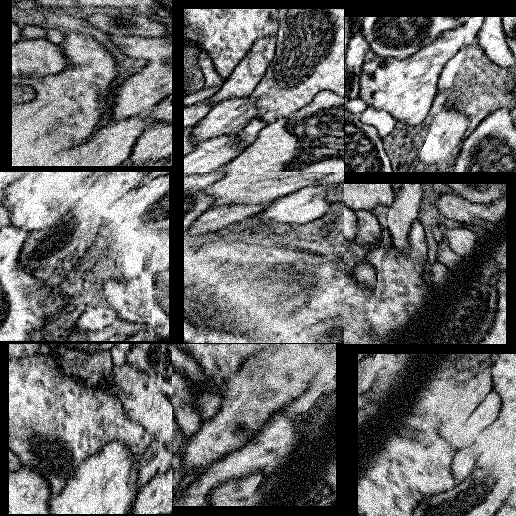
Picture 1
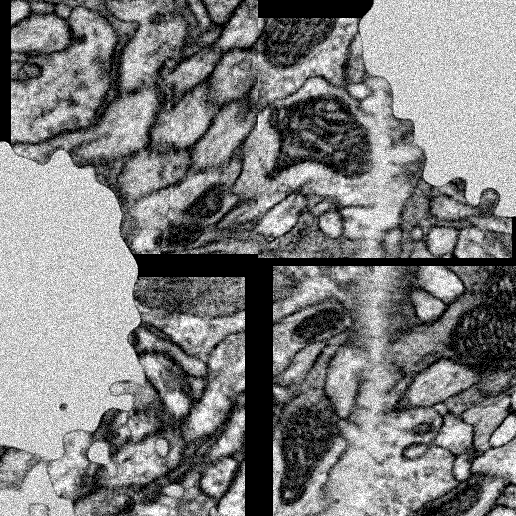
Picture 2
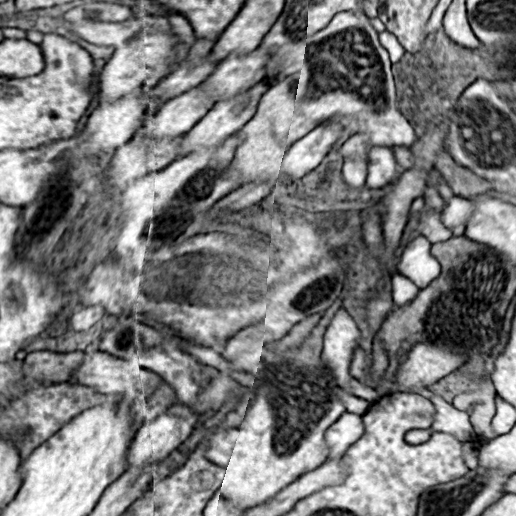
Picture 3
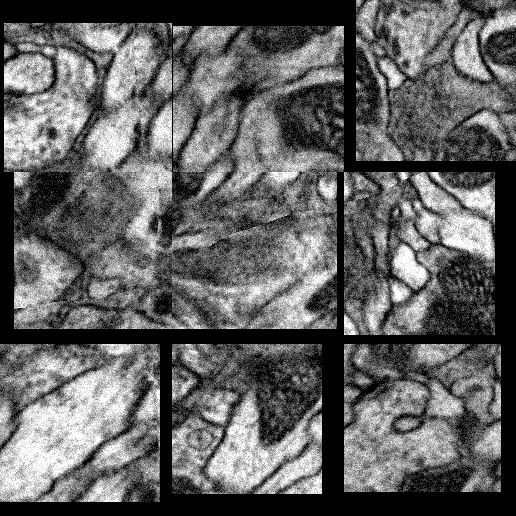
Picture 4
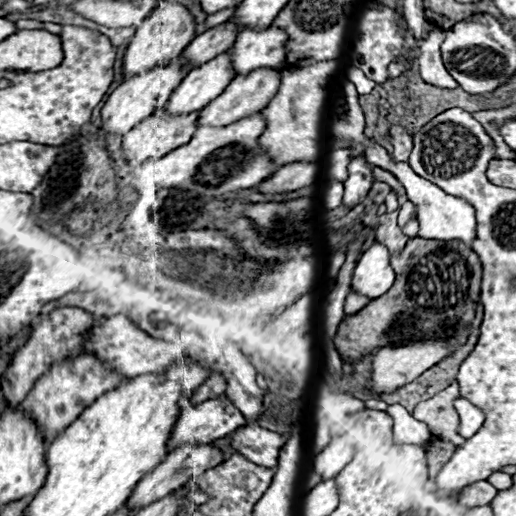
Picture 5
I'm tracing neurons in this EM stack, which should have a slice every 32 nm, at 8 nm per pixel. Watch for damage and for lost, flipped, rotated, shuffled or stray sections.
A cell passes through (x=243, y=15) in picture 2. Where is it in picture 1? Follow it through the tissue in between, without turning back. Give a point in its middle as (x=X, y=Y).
(x=252, y=69)

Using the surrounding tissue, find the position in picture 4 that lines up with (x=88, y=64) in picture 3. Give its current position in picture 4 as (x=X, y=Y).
(x=92, y=75)

